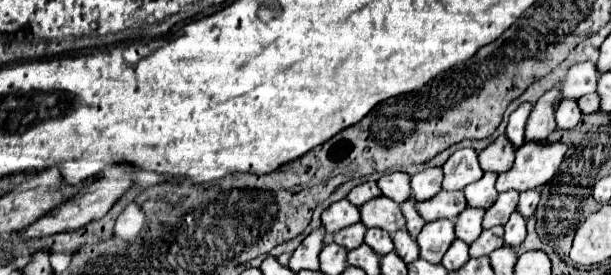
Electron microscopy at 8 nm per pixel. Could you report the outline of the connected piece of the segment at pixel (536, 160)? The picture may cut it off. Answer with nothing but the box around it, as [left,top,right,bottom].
[496,142,568,190]

